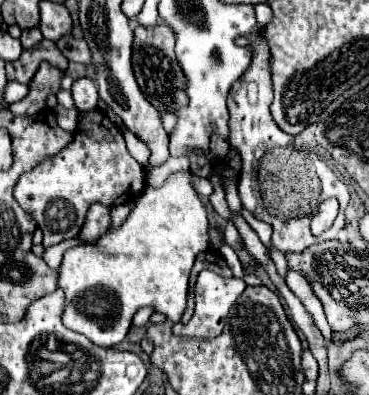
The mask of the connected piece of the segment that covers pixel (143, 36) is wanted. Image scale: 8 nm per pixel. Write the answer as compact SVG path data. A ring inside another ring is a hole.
M164 22L152 28L142 28L142 26L134 28L134 46L132 46L134 76L146 100L150 100L150 104L154 104L160 112L164 110L176 112L178 108L184 108L188 104L186 78L174 54L174 40L176 40L174 30Z

